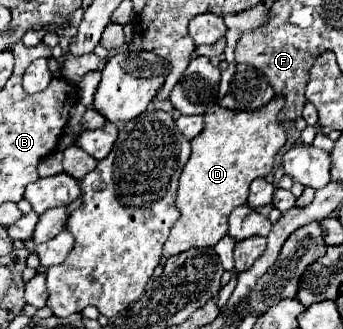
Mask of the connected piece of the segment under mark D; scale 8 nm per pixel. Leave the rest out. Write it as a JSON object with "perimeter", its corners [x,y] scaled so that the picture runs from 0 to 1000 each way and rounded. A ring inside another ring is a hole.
{"perimeter":[[[799,292],[758,334],[665,334],[630,316],[595,347],[595,395],[560,426],[560,474],[525,535],[513,626],[531,657],[478,742],[478,784],[560,748],[630,748],[659,717],[671,644],[717,620],[729,553],[787,529],[805,468],[834,438],[834,401],[810,371],[822,328],[828,292]]]}

